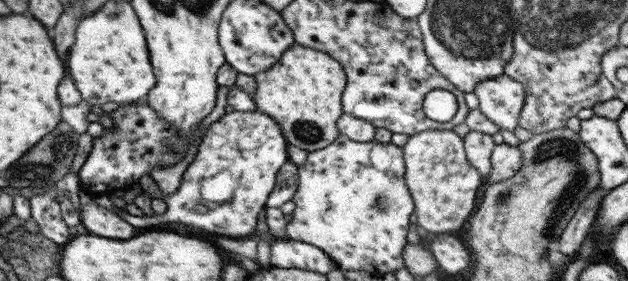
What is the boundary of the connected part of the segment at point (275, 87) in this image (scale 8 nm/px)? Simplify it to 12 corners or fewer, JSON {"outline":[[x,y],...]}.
{"outline":[[293,44],[254,74],[257,110],[291,146],[341,134],[342,64]]}

